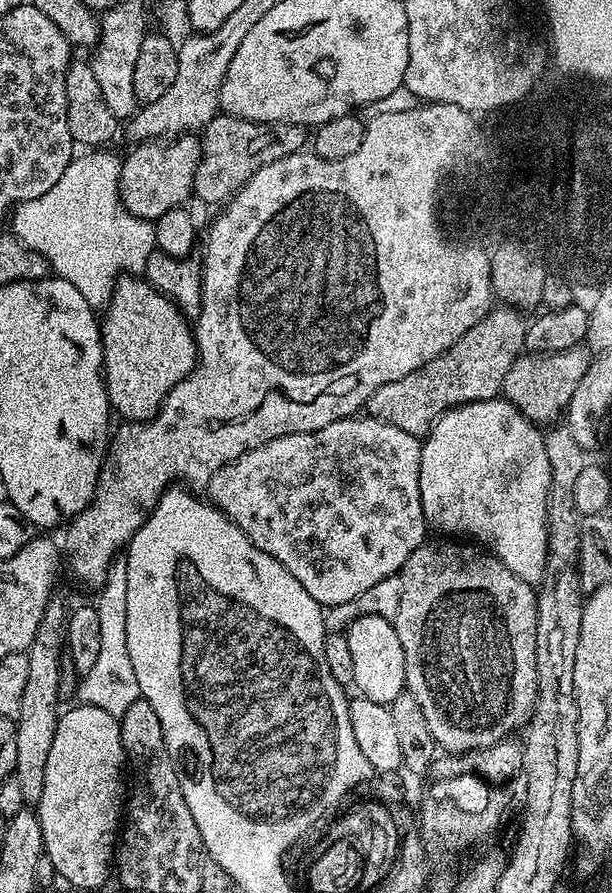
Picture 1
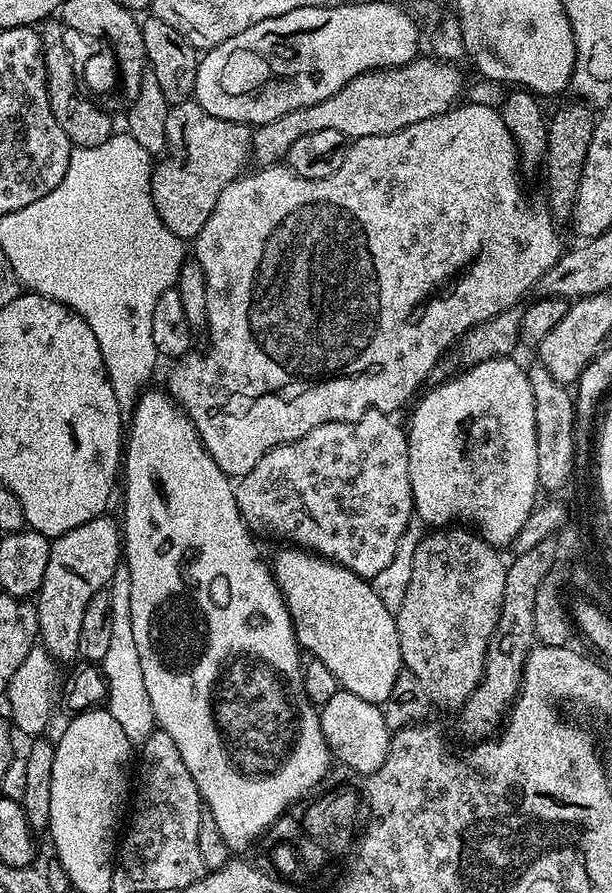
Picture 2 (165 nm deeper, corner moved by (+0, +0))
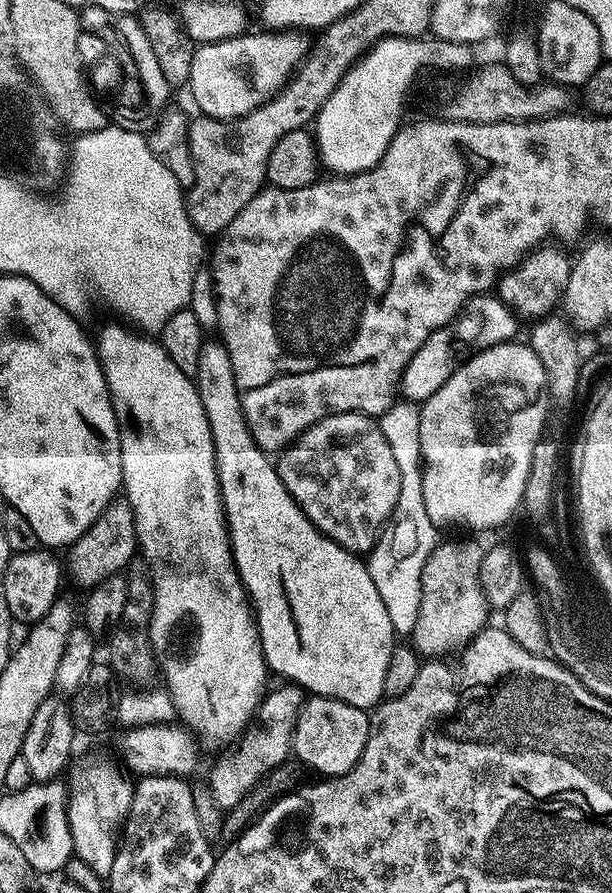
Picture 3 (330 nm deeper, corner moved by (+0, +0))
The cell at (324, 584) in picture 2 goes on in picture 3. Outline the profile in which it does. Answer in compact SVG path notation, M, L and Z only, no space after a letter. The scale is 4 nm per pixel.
M205 339L198 354L194 383L202 410L206 410L210 422L232 557L258 621L264 660L275 675L277 672L285 681L300 685L305 693L329 696L355 708L375 709L385 699L386 665L390 663L394 633L390 614L386 614L386 606L374 587L374 578L370 578L367 563L315 528L294 498L290 498L286 486L282 486L282 478L278 478L269 453L256 447L242 414L238 386L234 382L234 362L230 362L230 354L219 339Z

